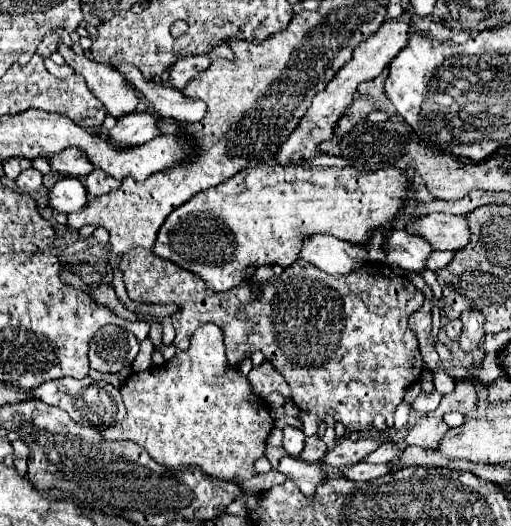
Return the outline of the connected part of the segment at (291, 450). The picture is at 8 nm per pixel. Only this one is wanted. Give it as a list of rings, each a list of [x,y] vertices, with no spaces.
[[[293,426],[283,428],[283,448],[287,450],[289,456],[299,456],[303,450],[303,442],[305,442],[305,432],[301,428]]]

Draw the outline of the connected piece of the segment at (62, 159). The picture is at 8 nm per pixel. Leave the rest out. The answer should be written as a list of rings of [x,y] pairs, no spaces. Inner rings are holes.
[[[61,152],[49,160],[51,170],[63,176],[75,176],[75,178],[85,178],[91,170],[93,164],[87,160],[83,152]]]

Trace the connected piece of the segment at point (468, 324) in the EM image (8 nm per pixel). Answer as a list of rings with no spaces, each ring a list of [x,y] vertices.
[[[469,310],[469,312],[463,312],[461,314],[461,322],[463,322],[463,332],[459,336],[459,346],[465,354],[473,352],[479,348],[483,336],[485,336],[485,330],[483,330],[483,314],[481,312],[475,312],[475,310]]]

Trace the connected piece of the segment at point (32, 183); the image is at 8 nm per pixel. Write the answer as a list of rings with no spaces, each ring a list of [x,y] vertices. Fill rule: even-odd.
[[[35,168],[23,170],[23,172],[19,174],[19,178],[15,180],[15,184],[19,186],[19,190],[21,190],[23,194],[31,194],[31,192],[35,192],[35,190],[39,190],[39,188],[43,186],[43,174],[37,172]]]

